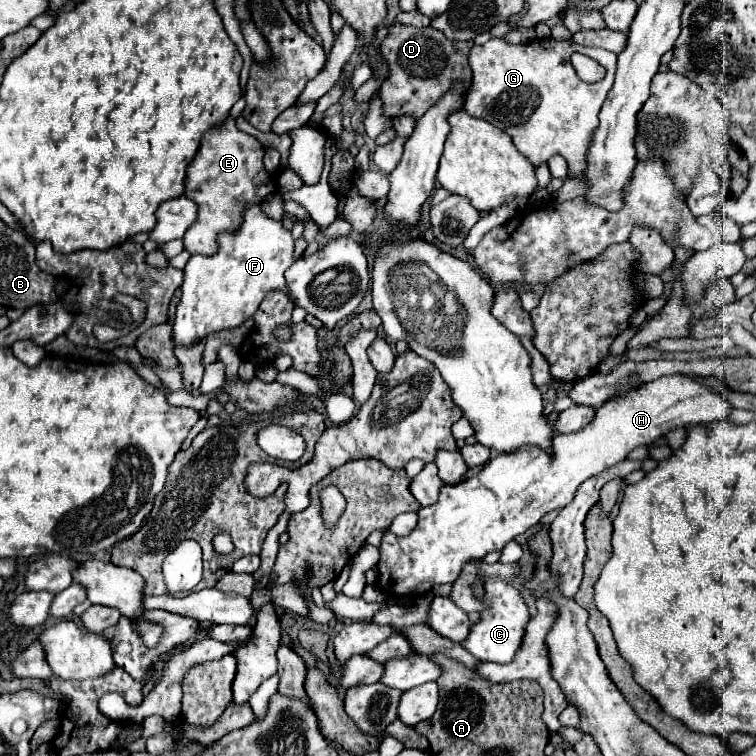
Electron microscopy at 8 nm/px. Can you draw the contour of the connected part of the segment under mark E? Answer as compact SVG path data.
M229 118L223 126L209 130L203 140L201 140L201 148L195 156L195 160L191 162L189 170L187 170L187 178L185 178L185 196L191 198L197 204L197 222L193 222L193 226L189 226L189 230L185 232L183 240L185 240L185 250L189 254L203 254L209 256L213 254L219 246L217 246L217 236L221 232L235 232L243 220L243 206L247 202L263 202L263 198L267 194L277 192L277 178L273 174L269 174L263 166L263 146L257 138L237 130L235 120Z

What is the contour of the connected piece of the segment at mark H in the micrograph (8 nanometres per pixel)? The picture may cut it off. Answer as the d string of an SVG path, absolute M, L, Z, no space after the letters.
M663 376L653 382L643 384L641 388L625 394L625 398L615 398L613 402L605 402L597 408L597 414L589 426L573 434L555 434L553 436L553 450L555 458L549 458L547 452L535 446L525 446L525 450L517 450L513 454L499 454L497 458L489 460L487 466L477 474L465 480L463 484L455 486L441 486L439 500L433 506L419 510L419 524L409 536L395 536L385 532L379 544L379 578L377 586L391 596L411 598L425 594L433 584L451 584L457 580L461 568L469 560L479 560L489 552L503 550L503 546L513 540L515 536L523 534L531 526L539 522L547 512L555 508L563 508L573 500L573 494L581 482L599 474L601 470L621 462L635 446L653 444L655 438L665 436L669 430L677 426L689 424L707 424L715 420L725 420L725 416L733 410L733 406L717 392L707 388L705 384L697 382L693 376Z

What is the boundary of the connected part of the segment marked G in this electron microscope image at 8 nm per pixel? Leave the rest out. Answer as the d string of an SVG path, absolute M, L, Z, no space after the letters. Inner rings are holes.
M491 38L487 44L471 48L469 66L473 70L473 86L465 96L465 112L507 132L533 166L545 164L553 154L561 154L569 164L569 178L585 172L587 152L599 122L597 114L615 80L617 54L581 46L573 40L533 40L513 46L503 38ZM573 52L597 60L607 70L607 76L597 84L583 82L571 66Z

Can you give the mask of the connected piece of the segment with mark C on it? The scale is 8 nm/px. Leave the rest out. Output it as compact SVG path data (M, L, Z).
M487 578L485 580L485 604L487 608L481 612L479 622L471 624L469 636L461 644L479 662L499 662L499 664L511 662L517 648L521 646L525 624L529 622L529 612L521 598L521 592L509 586L501 578Z

